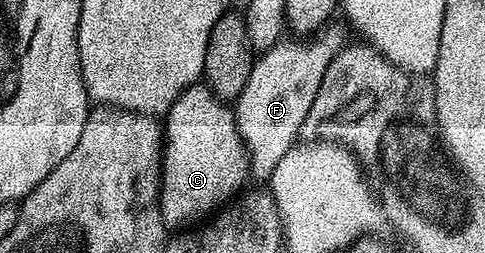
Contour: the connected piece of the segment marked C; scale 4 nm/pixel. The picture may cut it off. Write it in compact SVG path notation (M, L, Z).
M207 85L189 86L180 94L164 118L159 204L165 227L182 230L206 214L211 215L222 204L220 202L230 197L245 178L247 180L249 174L248 151L237 132L235 113L231 107L221 102Z

